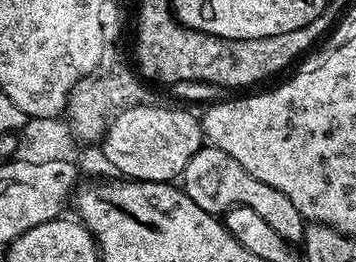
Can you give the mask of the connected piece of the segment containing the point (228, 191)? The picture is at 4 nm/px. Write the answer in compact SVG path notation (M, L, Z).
M213 146L196 150L196 154L188 158L188 166L184 166L180 184L188 198L192 198L192 202L196 202L206 212L213 213L218 210L214 208L222 210L227 206L243 204L256 210L256 214L260 214L260 218L264 218L264 222L268 222L268 226L272 226L272 230L276 230L276 234L280 234L285 240L301 241L304 221L300 210L296 210L296 206L292 206L292 202L287 196L280 194L276 186L268 186L268 182L252 178L252 174L248 174L248 170L244 170L244 166L236 162L236 158L224 154L224 150Z

